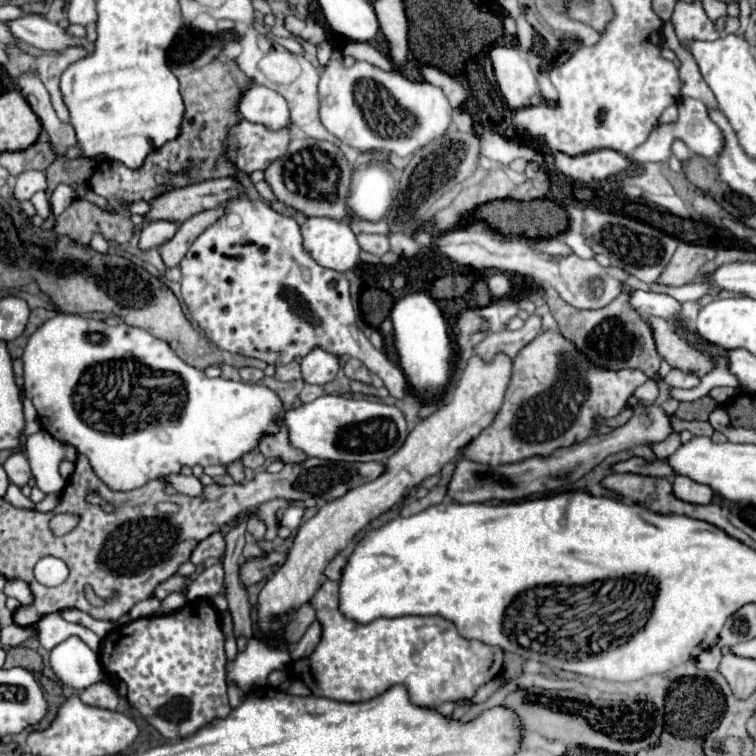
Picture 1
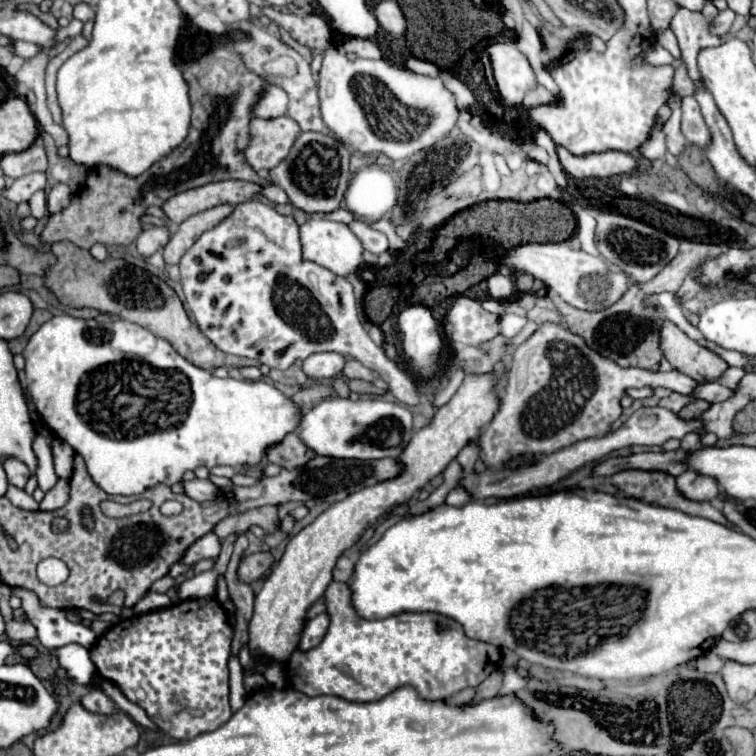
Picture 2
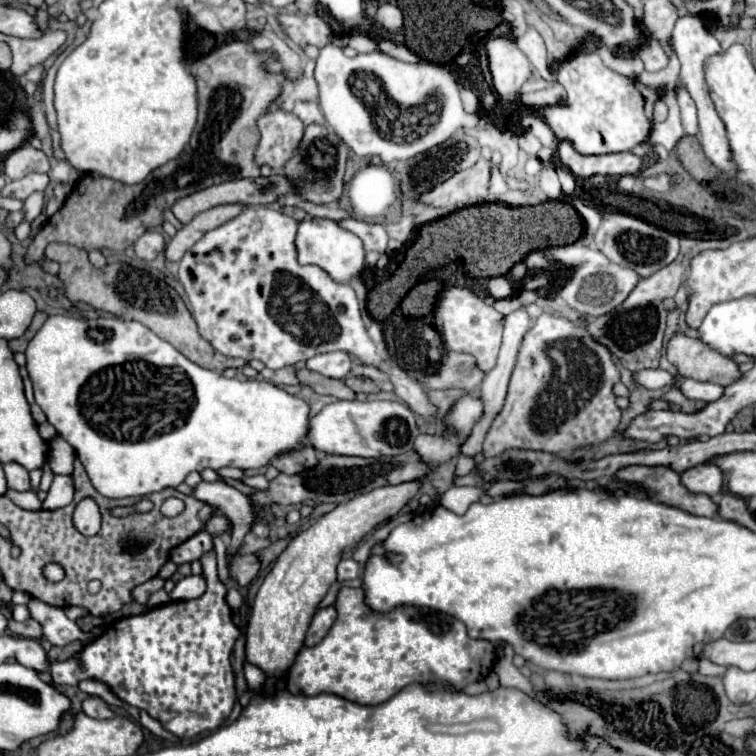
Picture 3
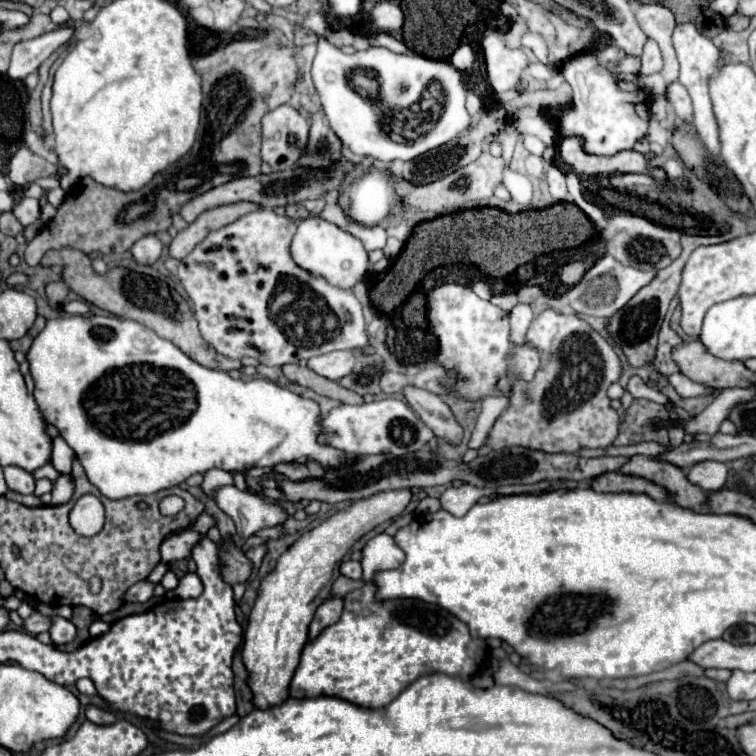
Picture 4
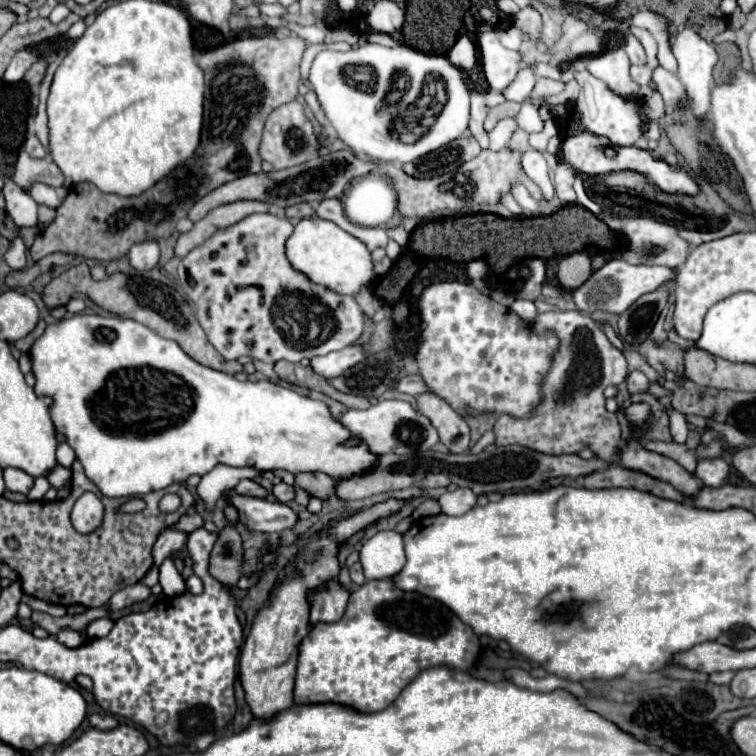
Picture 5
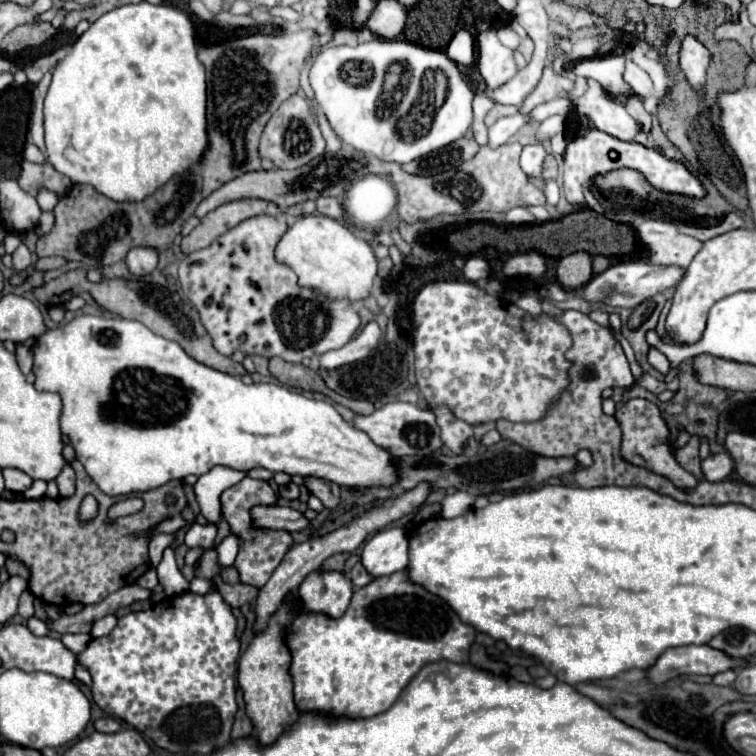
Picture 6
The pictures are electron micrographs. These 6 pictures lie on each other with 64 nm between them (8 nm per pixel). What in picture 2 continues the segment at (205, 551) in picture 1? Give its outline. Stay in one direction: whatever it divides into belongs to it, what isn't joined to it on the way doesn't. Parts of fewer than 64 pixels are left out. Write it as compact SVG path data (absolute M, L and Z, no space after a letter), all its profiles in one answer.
M210 532L208 536L202 536L200 540L196 540L188 548L182 562L194 566L198 560L202 560L202 558L218 558L218 554L220 554L220 538L214 532Z

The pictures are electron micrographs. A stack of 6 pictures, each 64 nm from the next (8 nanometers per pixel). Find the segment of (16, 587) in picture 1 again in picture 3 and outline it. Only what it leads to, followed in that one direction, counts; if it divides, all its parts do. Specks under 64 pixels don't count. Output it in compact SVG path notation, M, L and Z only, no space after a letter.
M30 598L26 606L30 606L30 618L34 618L42 626L42 638L52 646L66 646L74 640L90 642L94 638L90 632L82 632L78 624L64 614L62 608L48 606L38 598Z

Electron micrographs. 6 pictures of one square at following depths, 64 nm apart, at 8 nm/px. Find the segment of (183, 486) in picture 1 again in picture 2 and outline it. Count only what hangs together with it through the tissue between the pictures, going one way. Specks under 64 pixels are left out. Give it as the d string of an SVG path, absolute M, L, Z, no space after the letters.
M200 478L182 480L182 486L184 486L184 494L198 502L212 500L212 496L216 496L216 486L210 480L200 480Z

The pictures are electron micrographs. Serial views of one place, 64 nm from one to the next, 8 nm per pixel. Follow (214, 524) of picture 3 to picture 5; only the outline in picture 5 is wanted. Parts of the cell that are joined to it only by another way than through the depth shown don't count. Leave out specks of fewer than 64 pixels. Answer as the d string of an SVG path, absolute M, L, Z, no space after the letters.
M186 514L180 518L180 522L174 526L174 528L180 528L184 532L194 532L198 528L204 526L204 518L200 514Z

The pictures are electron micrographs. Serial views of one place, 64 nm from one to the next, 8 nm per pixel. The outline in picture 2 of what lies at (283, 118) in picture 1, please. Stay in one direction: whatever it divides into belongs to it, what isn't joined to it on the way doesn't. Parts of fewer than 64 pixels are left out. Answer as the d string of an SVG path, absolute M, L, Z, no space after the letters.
M264 86L258 102L252 106L252 116L256 118L276 118L284 116L288 108L288 96L278 86Z

